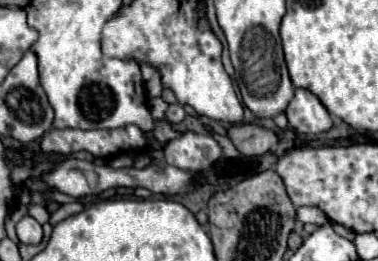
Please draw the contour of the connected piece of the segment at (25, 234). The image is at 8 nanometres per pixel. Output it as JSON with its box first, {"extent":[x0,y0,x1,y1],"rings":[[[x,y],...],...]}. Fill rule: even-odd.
{"extent":[16,215,42,245],"rings":[[[26,215],[16,225],[16,237],[20,243],[38,245],[42,241],[42,225],[36,219],[32,219],[30,215]]]}

